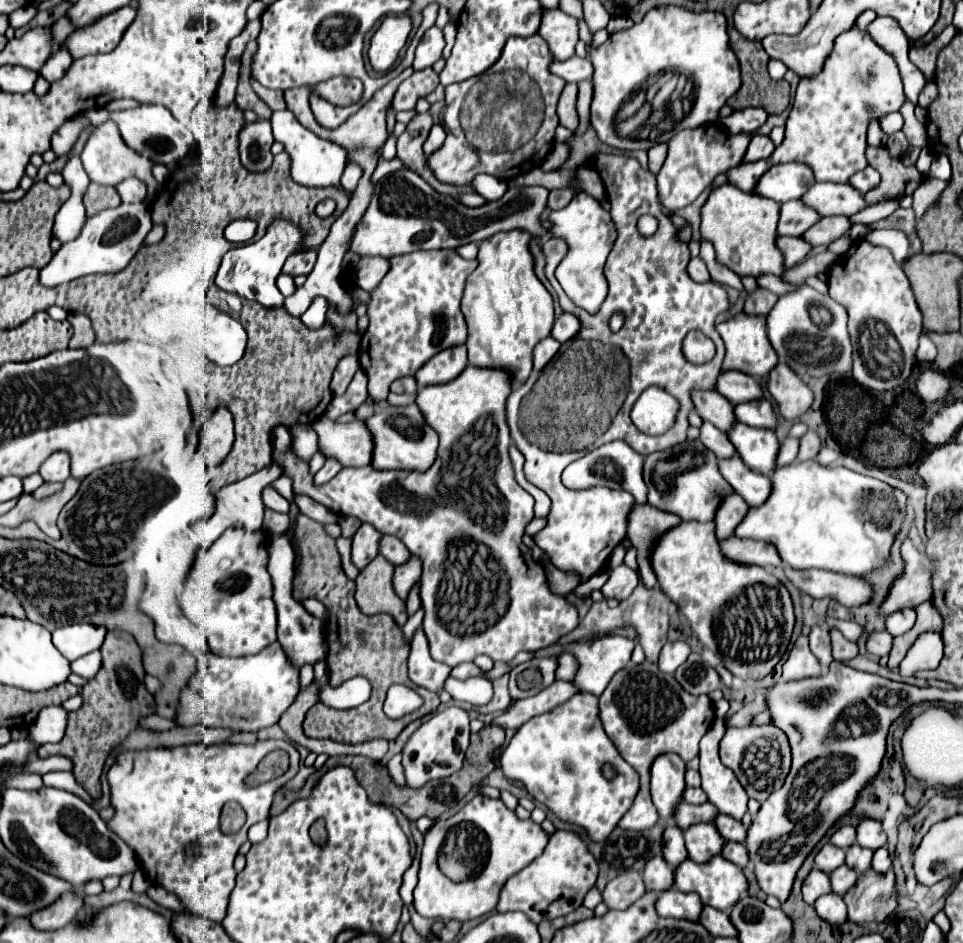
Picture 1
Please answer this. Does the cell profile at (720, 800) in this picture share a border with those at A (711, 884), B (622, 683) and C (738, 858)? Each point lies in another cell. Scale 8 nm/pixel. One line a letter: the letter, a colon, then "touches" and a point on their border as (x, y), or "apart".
A: apart
B: touches (703, 736)
C: apart

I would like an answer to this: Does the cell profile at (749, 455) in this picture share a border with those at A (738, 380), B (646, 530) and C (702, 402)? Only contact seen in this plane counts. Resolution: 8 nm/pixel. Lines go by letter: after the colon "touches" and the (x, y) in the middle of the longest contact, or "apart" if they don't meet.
A: apart
B: apart
C: touches (732, 427)

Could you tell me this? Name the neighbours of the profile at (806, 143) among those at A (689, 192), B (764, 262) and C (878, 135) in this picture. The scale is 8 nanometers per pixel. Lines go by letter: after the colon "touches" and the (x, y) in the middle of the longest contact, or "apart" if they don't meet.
A: touches (733, 166)
B: touches (740, 189)
C: touches (867, 128)

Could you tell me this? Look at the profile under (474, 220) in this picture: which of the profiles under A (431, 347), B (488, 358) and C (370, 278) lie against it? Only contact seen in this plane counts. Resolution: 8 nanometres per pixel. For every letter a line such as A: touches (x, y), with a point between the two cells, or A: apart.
A: touches (422, 250)
B: touches (507, 230)
C: touches (374, 255)

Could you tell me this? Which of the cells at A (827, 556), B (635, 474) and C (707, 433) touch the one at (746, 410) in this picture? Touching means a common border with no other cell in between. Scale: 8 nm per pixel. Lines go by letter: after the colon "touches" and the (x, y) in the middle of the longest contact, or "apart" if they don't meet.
A: apart
B: apart
C: apart

